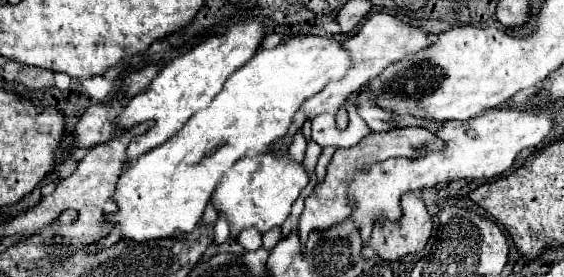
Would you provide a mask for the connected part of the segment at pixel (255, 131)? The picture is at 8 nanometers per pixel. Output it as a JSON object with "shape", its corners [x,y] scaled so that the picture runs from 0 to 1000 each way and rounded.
{"shape":[[[516,134],[512,148],[495,155],[484,177],[459,184],[456,199],[449,199],[449,213],[441,213],[441,227],[434,227],[434,242],[420,249],[402,285],[399,314],[367,394],[349,401],[349,415],[342,415],[342,430],[335,430],[335,444],[314,487],[307,487],[307,502],[264,545],[261,560],[250,560],[250,574],[243,574],[239,596],[232,588],[225,617],[215,625],[207,653],[207,690],[200,704],[207,762],[186,776],[186,798],[211,812],[215,863],[239,877],[257,877],[268,863],[314,863],[339,841],[346,812],[356,798],[356,776],[371,733],[371,704],[378,697],[378,675],[388,661],[392,632],[427,567],[463,552],[477,538],[477,523],[484,523],[488,502],[498,502],[509,480],[516,422],[527,408],[534,372],[551,343],[566,336],[576,314],[576,300],[612,278],[615,249],[619,199],[605,170],[605,155],[587,134]]]}

